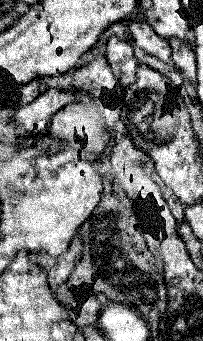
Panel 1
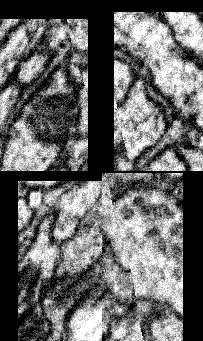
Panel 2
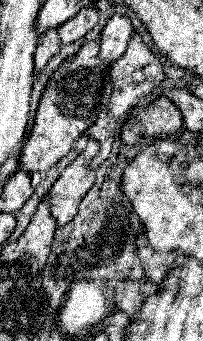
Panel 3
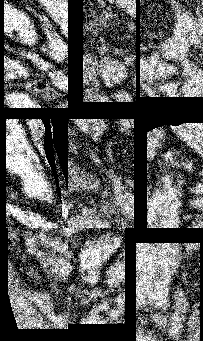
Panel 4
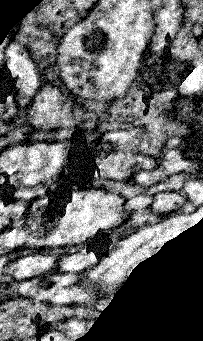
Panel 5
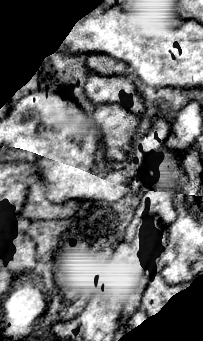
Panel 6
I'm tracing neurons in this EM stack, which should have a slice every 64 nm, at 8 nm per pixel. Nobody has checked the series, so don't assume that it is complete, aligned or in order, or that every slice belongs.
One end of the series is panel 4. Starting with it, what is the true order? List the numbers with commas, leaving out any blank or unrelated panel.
4, 6, 1, 3, 2, 5

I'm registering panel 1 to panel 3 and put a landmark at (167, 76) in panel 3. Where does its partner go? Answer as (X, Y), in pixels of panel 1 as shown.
(63, 87)

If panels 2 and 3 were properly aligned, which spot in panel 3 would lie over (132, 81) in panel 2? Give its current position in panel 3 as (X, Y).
(135, 30)

